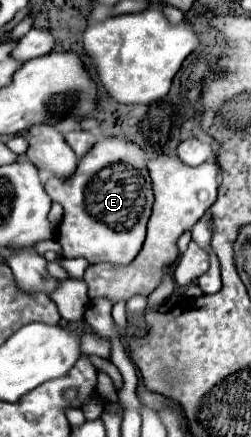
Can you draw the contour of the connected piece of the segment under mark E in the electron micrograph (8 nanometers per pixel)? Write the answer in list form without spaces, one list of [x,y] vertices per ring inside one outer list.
[[[103,137],[91,147],[91,151],[85,157],[79,159],[79,165],[71,177],[67,179],[49,177],[49,181],[45,183],[45,191],[65,211],[63,221],[57,227],[57,235],[55,235],[55,241],[63,249],[61,257],[65,259],[83,257],[91,265],[95,263],[129,265],[137,255],[137,251],[141,251],[145,239],[145,227],[153,207],[153,189],[147,169],[147,155],[133,141],[125,141],[119,137]]]

